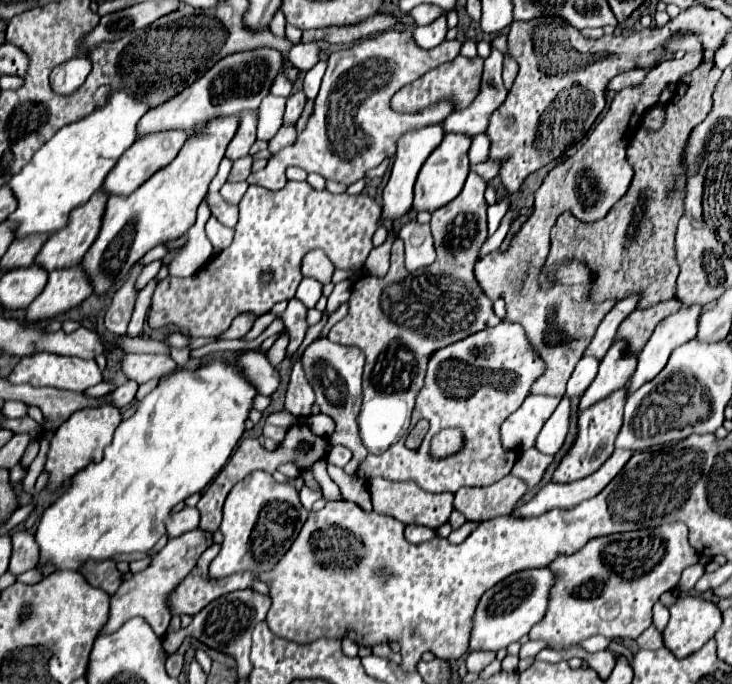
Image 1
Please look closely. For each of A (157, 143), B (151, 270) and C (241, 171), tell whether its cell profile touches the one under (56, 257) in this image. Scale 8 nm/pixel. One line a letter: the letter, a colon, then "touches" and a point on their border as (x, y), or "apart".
A: touches (106, 190)
B: apart
C: apart

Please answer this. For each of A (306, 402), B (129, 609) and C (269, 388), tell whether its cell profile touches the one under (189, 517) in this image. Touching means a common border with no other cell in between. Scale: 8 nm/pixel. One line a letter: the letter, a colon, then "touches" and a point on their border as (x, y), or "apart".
A: apart
B: touches (184, 533)
C: apart

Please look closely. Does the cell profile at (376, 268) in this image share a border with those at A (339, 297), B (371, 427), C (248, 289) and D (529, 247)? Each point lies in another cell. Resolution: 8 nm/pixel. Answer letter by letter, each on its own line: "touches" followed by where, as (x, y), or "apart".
A: apart
B: touches (388, 267)
C: touches (366, 259)
D: apart

